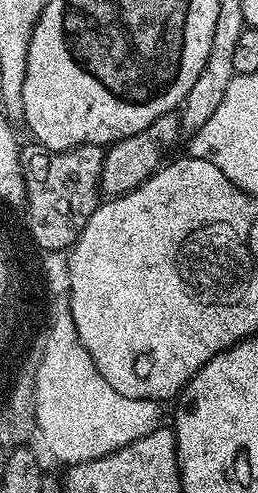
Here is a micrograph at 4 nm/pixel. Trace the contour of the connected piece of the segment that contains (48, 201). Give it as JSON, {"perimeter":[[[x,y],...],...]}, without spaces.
{"perimeter":[[[74,146],[71,150],[36,151],[24,149],[21,154],[31,238],[40,251],[66,251],[74,246],[89,216],[101,205],[99,177],[105,150],[103,146]]]}

